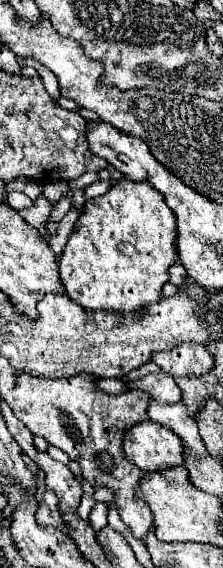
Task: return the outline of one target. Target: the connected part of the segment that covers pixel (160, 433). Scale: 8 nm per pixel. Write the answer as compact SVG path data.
M146 421L124 435L124 455L140 471L162 471L182 465L182 441L170 429Z

